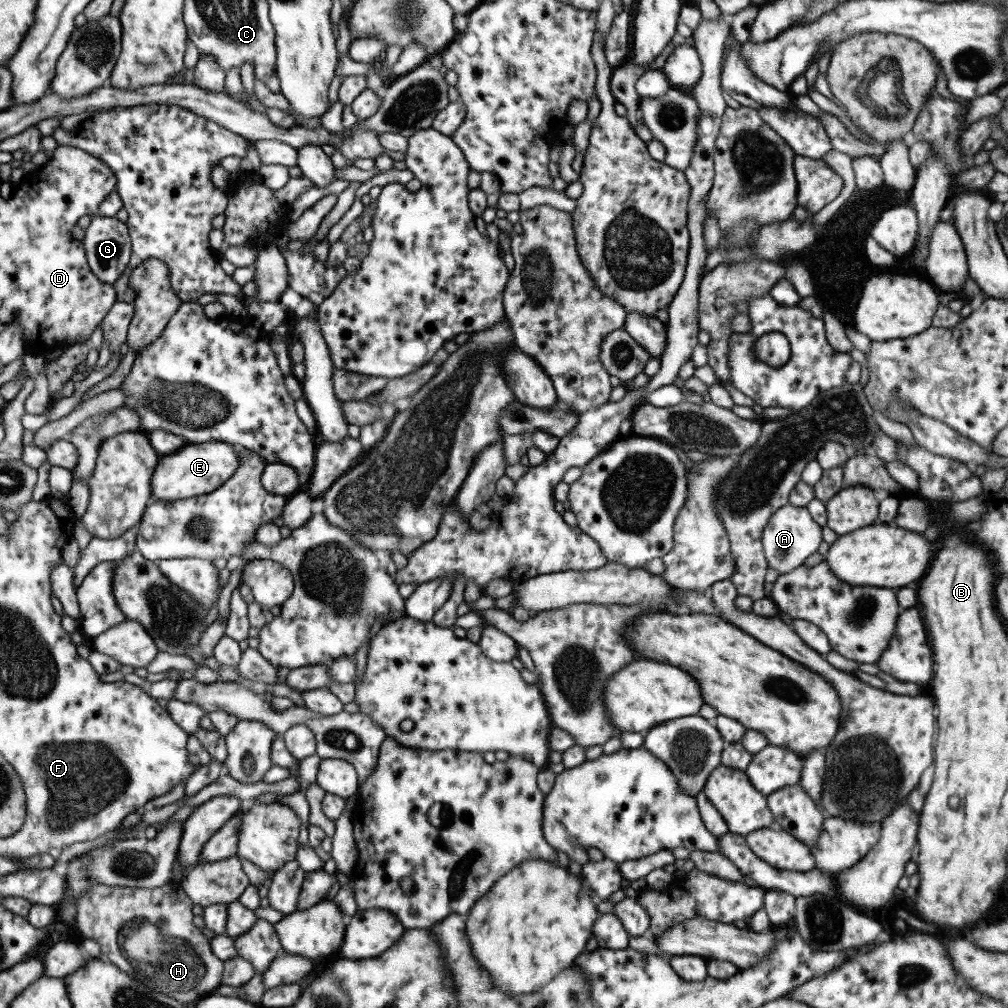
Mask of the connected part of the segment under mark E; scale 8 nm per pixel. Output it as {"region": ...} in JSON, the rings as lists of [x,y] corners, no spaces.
{"region":[[[221,441],[185,444],[185,448],[171,456],[159,456],[150,481],[152,500],[174,501],[206,495],[232,478],[237,468],[237,458],[239,453],[235,447]]]}

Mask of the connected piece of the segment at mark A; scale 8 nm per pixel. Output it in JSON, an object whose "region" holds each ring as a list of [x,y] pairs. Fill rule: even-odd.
{"region":[[[789,504],[777,508],[762,530],[762,552],[767,566],[777,570],[779,575],[803,565],[805,559],[817,551],[821,541],[821,526],[813,522],[806,508]]]}

